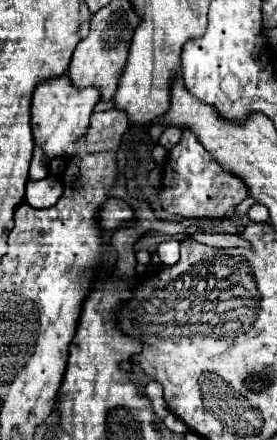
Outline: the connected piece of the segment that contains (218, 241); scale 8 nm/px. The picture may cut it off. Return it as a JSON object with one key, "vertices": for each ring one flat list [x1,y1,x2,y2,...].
{"vertices":[[196,231,194,235,190,235,194,241,198,243,206,243,212,247,238,247,238,245,246,245,246,241,242,241,238,235,232,233,204,233,204,231]]}

